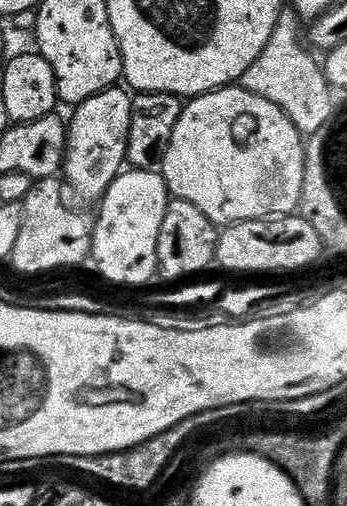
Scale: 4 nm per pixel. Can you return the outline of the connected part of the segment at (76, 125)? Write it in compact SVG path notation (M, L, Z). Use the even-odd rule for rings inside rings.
M114 86L106 92L95 94L87 98L87 102L72 109L73 121L70 119L67 124L69 137L65 143L63 180L83 199L100 201L111 182L115 182L115 178L121 175L126 167L125 154L131 130L132 109L133 96L121 86Z

